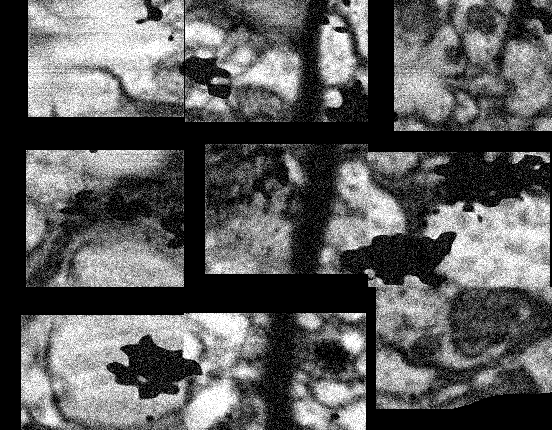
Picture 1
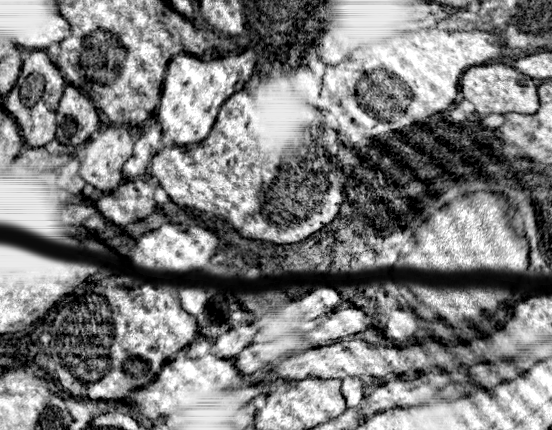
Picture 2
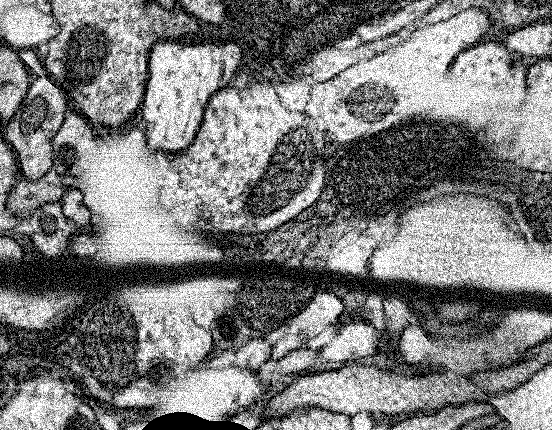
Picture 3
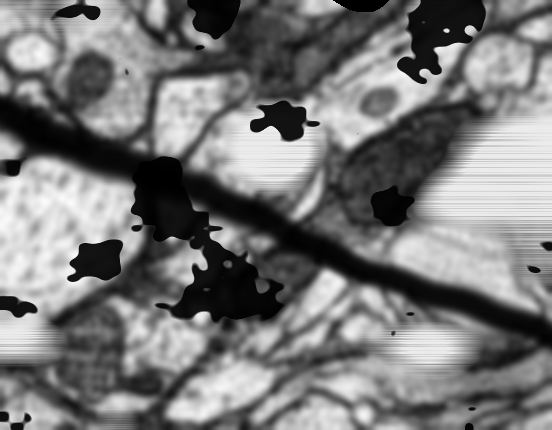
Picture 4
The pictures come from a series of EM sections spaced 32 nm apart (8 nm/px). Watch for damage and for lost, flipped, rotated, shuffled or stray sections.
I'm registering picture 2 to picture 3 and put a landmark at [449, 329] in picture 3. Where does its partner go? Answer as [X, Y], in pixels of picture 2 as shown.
[454, 330]

